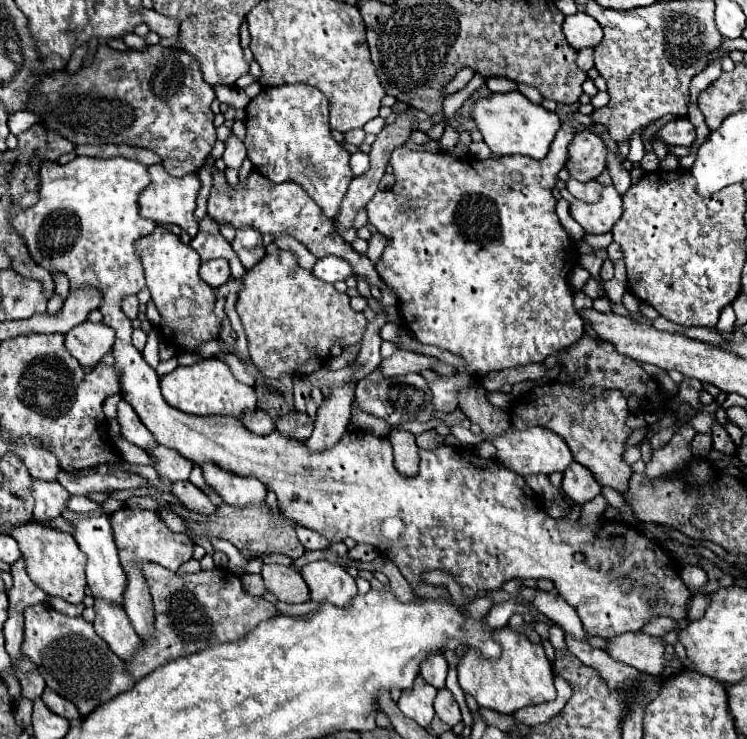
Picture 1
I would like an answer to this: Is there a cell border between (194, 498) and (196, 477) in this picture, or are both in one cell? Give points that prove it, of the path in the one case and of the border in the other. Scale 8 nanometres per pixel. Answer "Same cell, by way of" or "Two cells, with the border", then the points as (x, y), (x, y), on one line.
Two cells, with the border (189, 481), (191, 484), (197, 486), (199, 490), (202, 490), (211, 499), (211, 502), (216, 507)

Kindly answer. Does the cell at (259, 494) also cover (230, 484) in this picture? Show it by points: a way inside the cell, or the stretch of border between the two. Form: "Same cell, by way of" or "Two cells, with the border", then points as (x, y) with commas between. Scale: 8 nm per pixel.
Same cell, by way of (230, 489)

